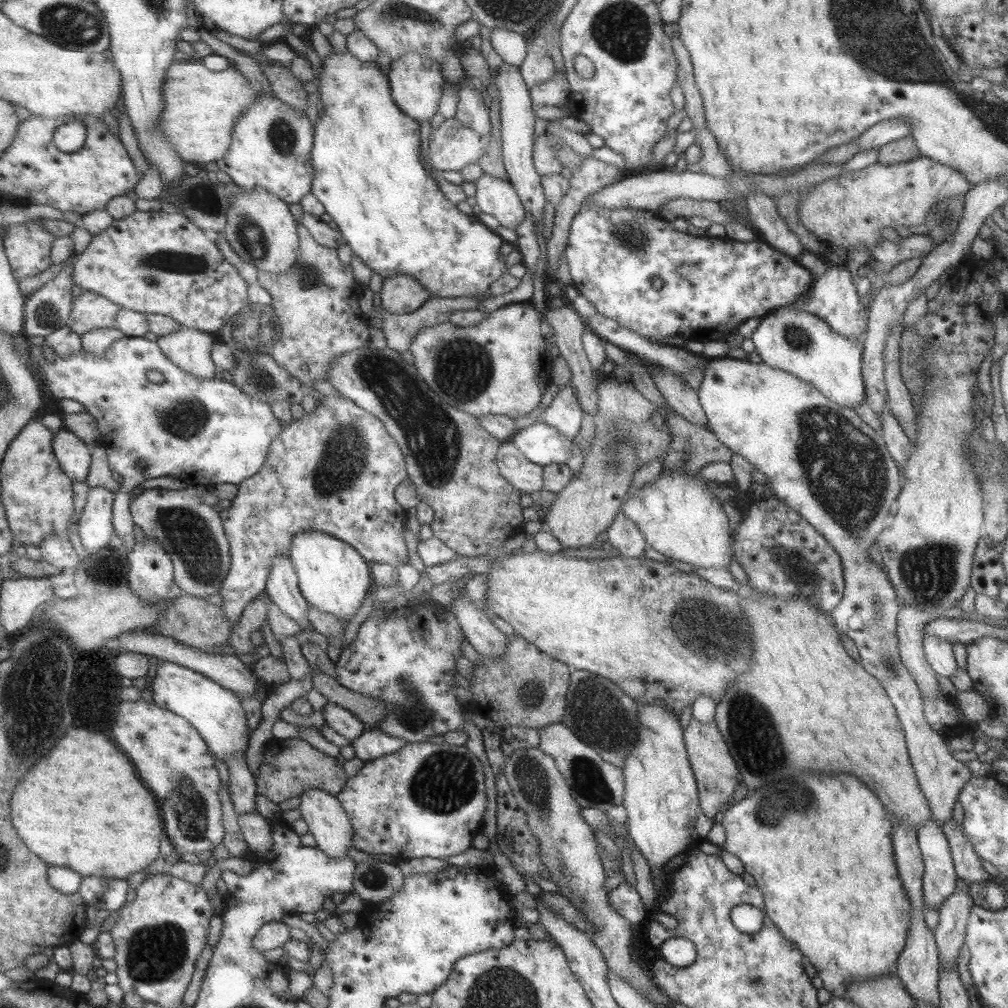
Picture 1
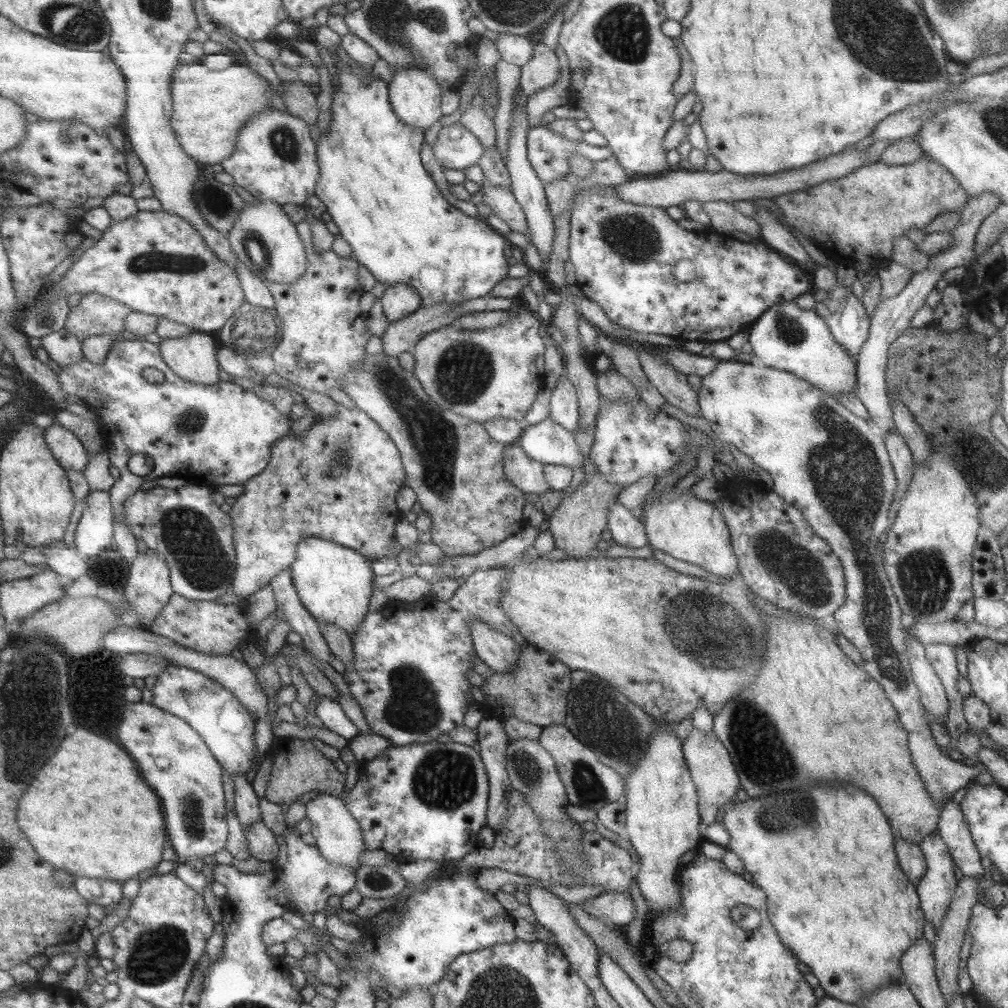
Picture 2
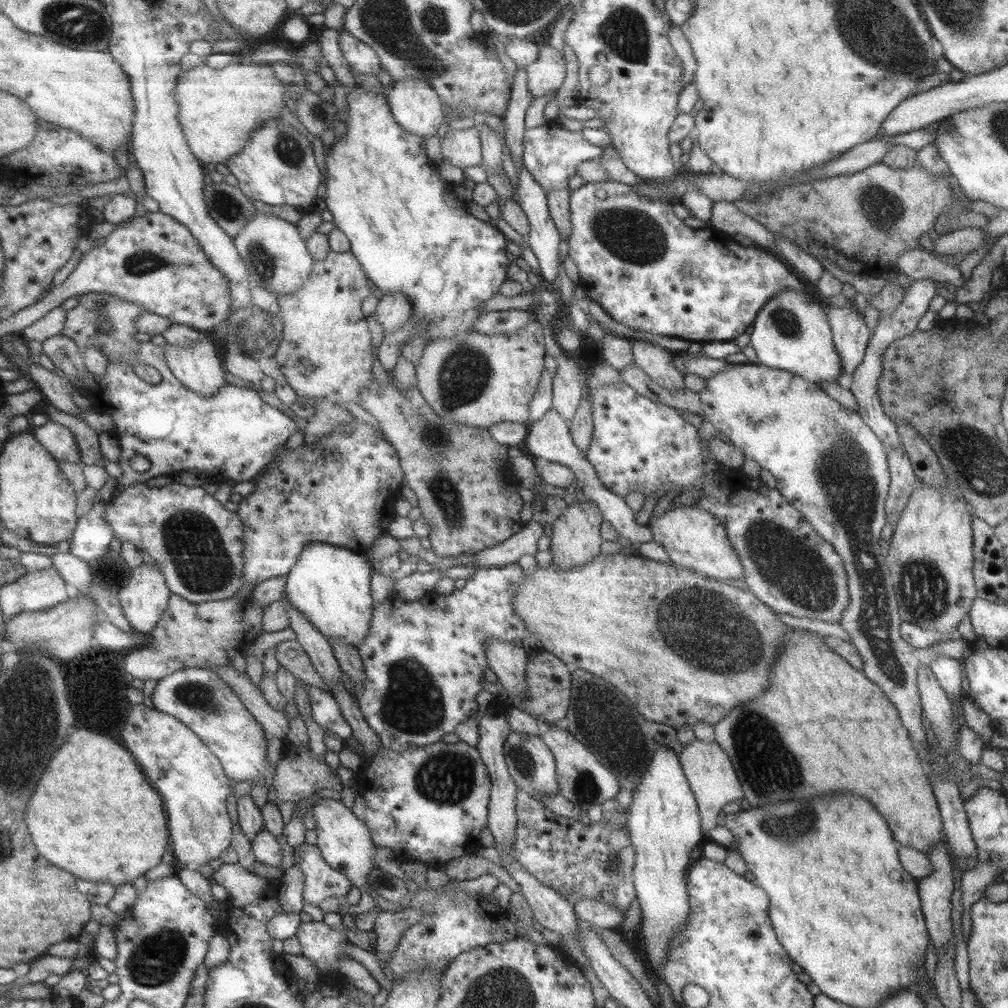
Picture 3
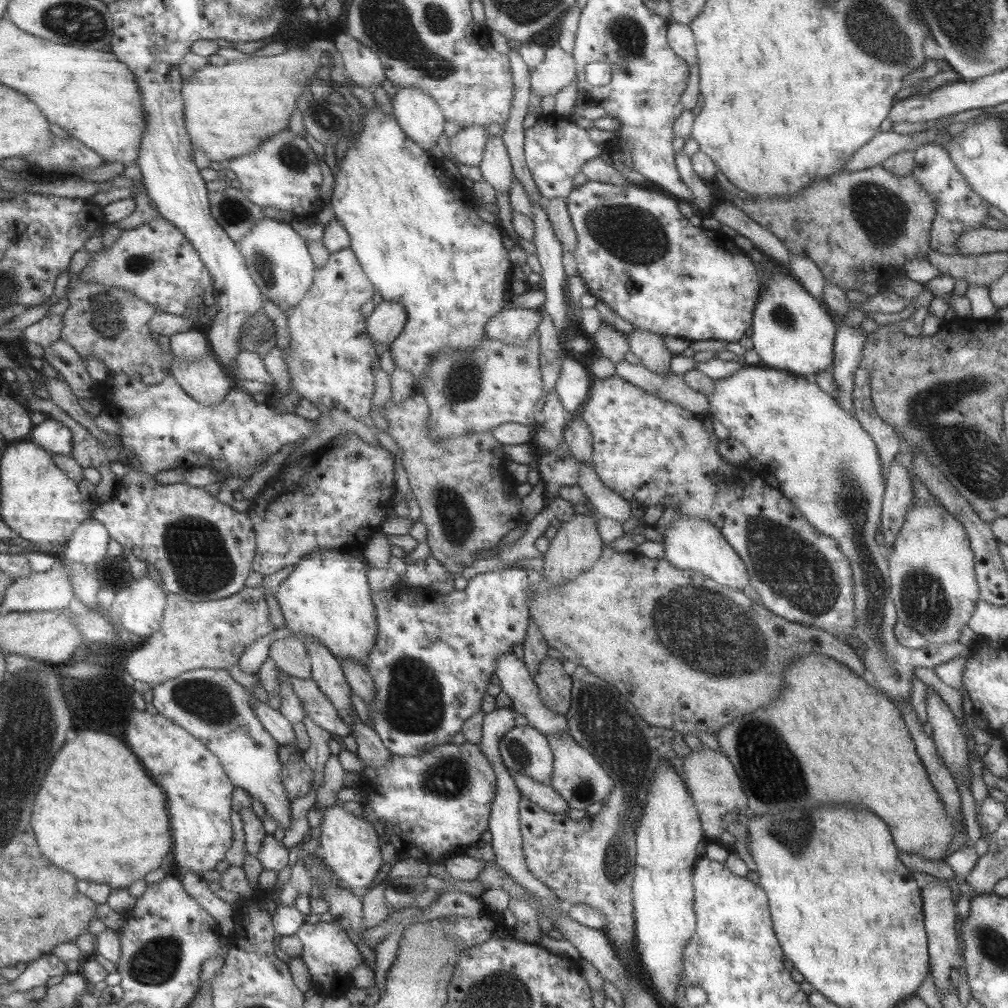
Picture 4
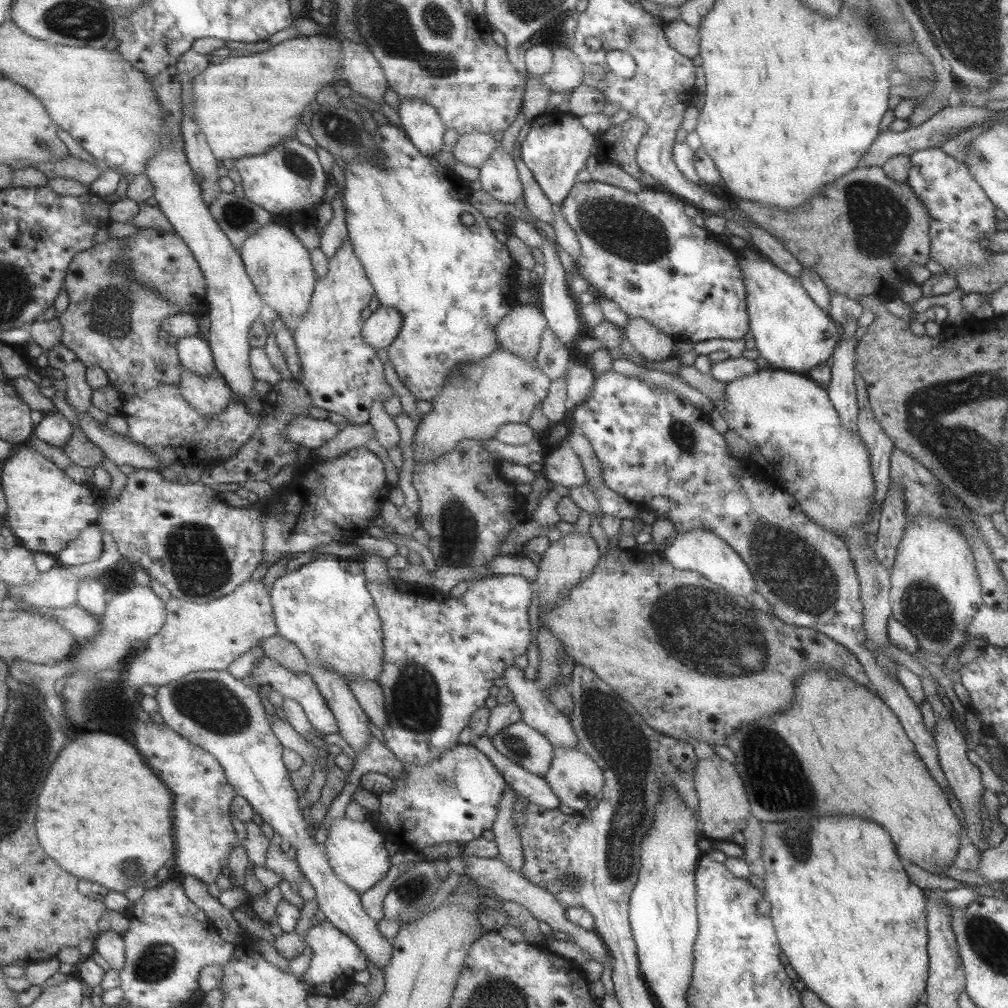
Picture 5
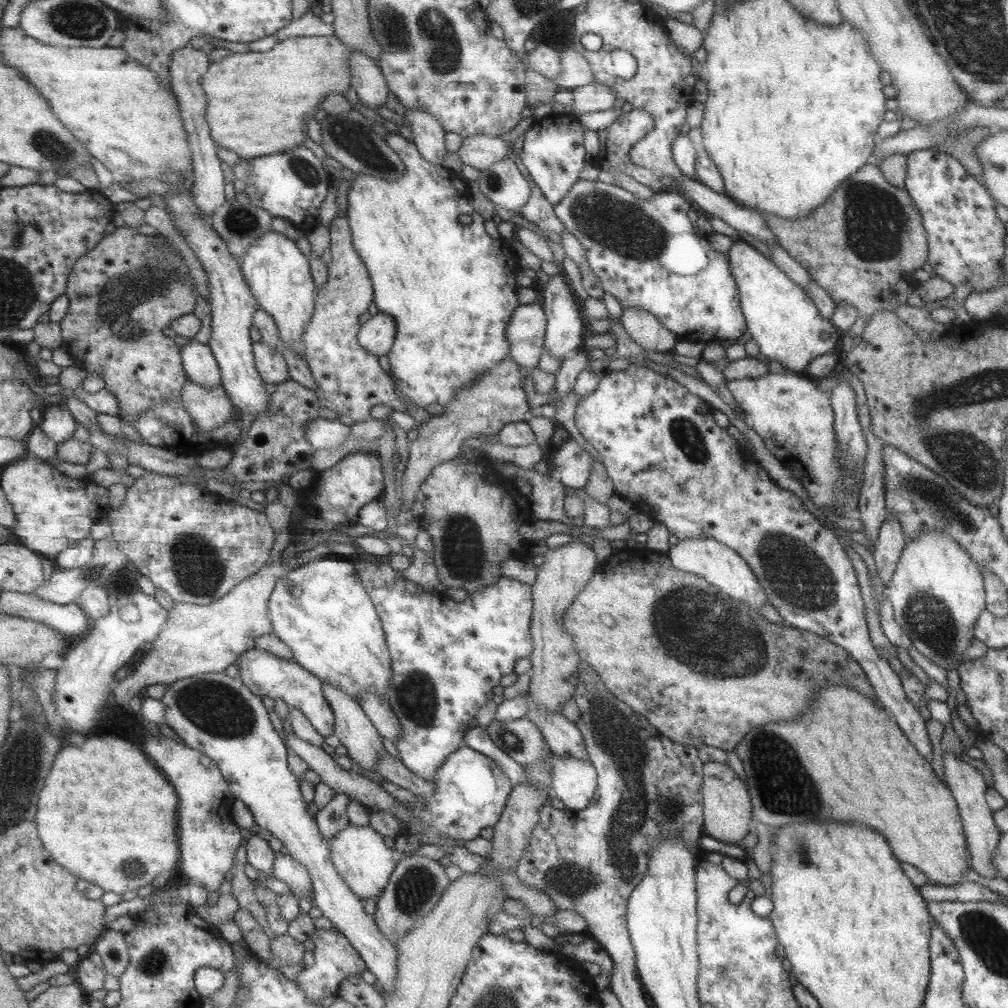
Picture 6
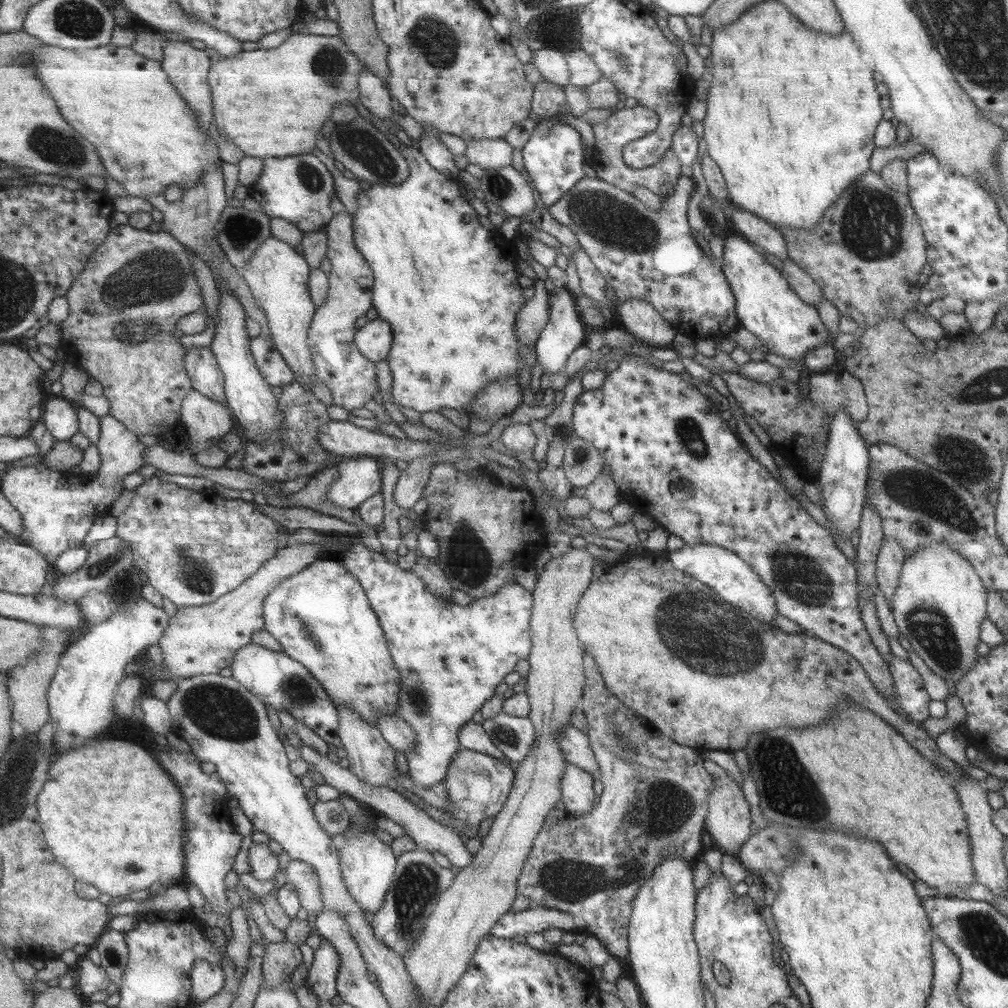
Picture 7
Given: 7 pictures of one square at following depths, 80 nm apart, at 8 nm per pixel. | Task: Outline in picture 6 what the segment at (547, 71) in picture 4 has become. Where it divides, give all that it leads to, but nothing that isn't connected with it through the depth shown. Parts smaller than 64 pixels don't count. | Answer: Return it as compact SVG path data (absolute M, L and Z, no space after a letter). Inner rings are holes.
M562 50L559 54L561 72L553 80L559 88L575 89L594 82L594 74L582 54L576 50Z

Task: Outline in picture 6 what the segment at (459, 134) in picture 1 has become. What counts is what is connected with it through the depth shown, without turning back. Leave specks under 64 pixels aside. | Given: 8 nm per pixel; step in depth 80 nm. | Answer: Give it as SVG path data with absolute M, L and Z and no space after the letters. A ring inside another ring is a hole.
M477 134L462 139L456 153L463 165L485 170L507 156L508 142L500 137Z

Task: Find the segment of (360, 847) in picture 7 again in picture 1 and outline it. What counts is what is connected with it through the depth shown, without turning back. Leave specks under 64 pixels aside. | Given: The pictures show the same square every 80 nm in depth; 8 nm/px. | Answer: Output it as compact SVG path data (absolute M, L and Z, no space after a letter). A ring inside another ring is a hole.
M318 789L307 790L297 798L300 818L313 835L315 848L329 858L347 856L347 849L353 847L353 828L337 798Z

